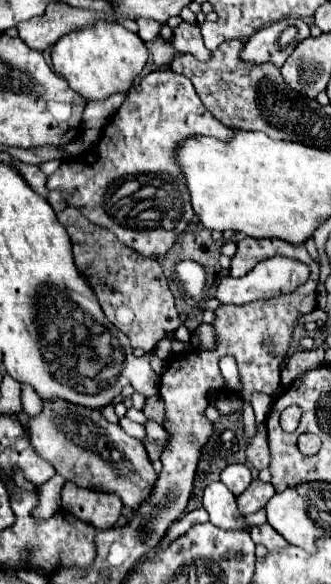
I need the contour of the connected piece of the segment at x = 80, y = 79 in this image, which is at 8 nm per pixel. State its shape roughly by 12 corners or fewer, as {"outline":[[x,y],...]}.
{"outline":[[119,23],[63,35],[51,61],[97,101],[131,87],[147,47]]}

